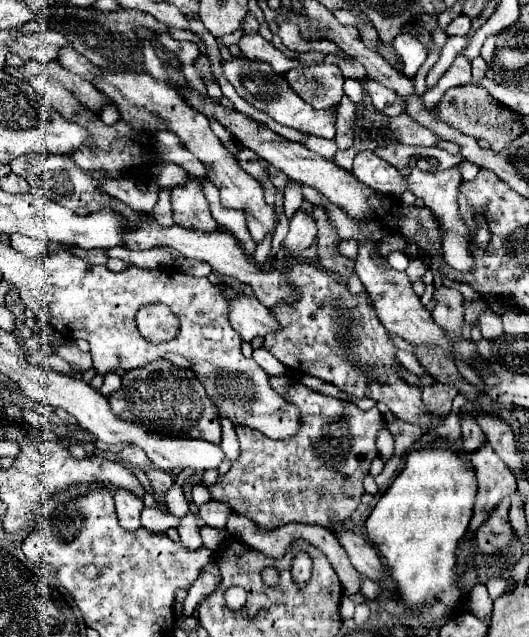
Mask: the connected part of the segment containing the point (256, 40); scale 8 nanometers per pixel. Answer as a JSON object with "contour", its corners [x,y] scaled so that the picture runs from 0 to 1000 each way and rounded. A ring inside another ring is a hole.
{"contour":[[[465,53],[465,57],[457,57],[457,63],[450,66],[450,75],[457,78],[457,85],[465,91],[484,91],[484,94],[499,94],[499,97],[514,100],[529,116],[537,116],[537,113],[544,113],[554,107],[580,105],[569,97],[560,94],[552,96],[541,88],[533,88],[533,82],[526,82],[491,53]]]}

